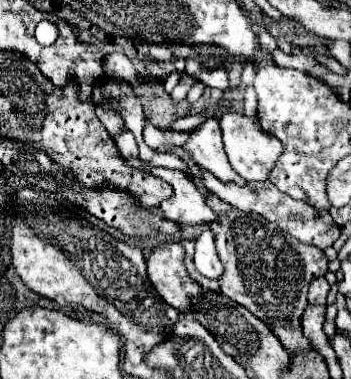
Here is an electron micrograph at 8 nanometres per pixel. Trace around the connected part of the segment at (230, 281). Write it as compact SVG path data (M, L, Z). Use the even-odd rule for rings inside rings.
M215 194L207 196L207 206L215 212L217 220L207 224L215 234L223 274L219 278L221 294L249 308L261 318L289 352L311 348L301 332L301 314L307 308L307 288L311 280L327 272L327 258L313 244L299 242L281 230L277 224L265 220L257 212L241 212L225 204Z

